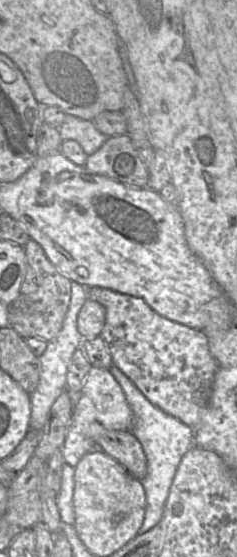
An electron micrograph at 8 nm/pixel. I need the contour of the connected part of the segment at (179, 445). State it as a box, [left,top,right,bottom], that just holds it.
[109,365,195,535]

